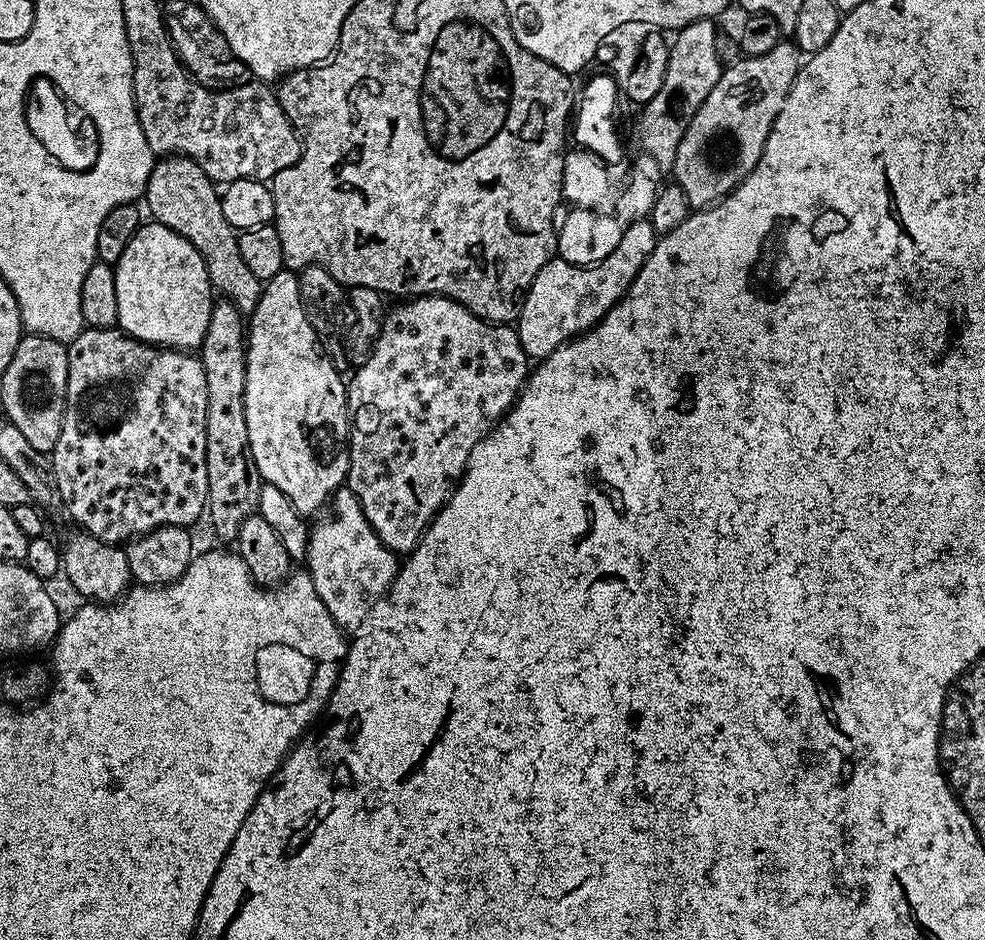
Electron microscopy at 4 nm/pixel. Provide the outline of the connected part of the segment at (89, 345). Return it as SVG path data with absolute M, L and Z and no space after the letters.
M119 327L90 328L74 338L68 349L68 406L62 424L62 434L50 453L52 476L64 499L64 508L70 519L83 531L107 544L123 545L137 536L153 532L155 528L178 526L188 528L208 507L208 479L206 478L206 370L199 355L188 350L173 350L163 346L149 346L134 340Z

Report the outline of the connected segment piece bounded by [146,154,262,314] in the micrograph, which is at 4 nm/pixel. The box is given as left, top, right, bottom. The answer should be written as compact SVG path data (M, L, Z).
M169 154L157 159L152 167L146 193L148 212L152 215L149 217L155 223L182 234L182 238L202 254L213 289L217 293L224 292L220 294L231 300L241 313L250 314L260 300L262 281L254 278L246 262L242 262L237 229L226 222L220 198L217 185L189 156Z

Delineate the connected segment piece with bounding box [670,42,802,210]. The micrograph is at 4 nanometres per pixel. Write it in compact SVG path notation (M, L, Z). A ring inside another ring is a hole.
M781 42L770 50L770 54L749 56L729 63L723 69L720 81L702 102L702 106L688 121L682 138L678 142L676 161L672 163L670 172L674 174L674 182L685 191L689 205L699 210L709 207L729 196L739 184L758 166L764 153L766 138L774 126L774 118L784 109L786 94L794 82L802 63L802 53L795 43Z

